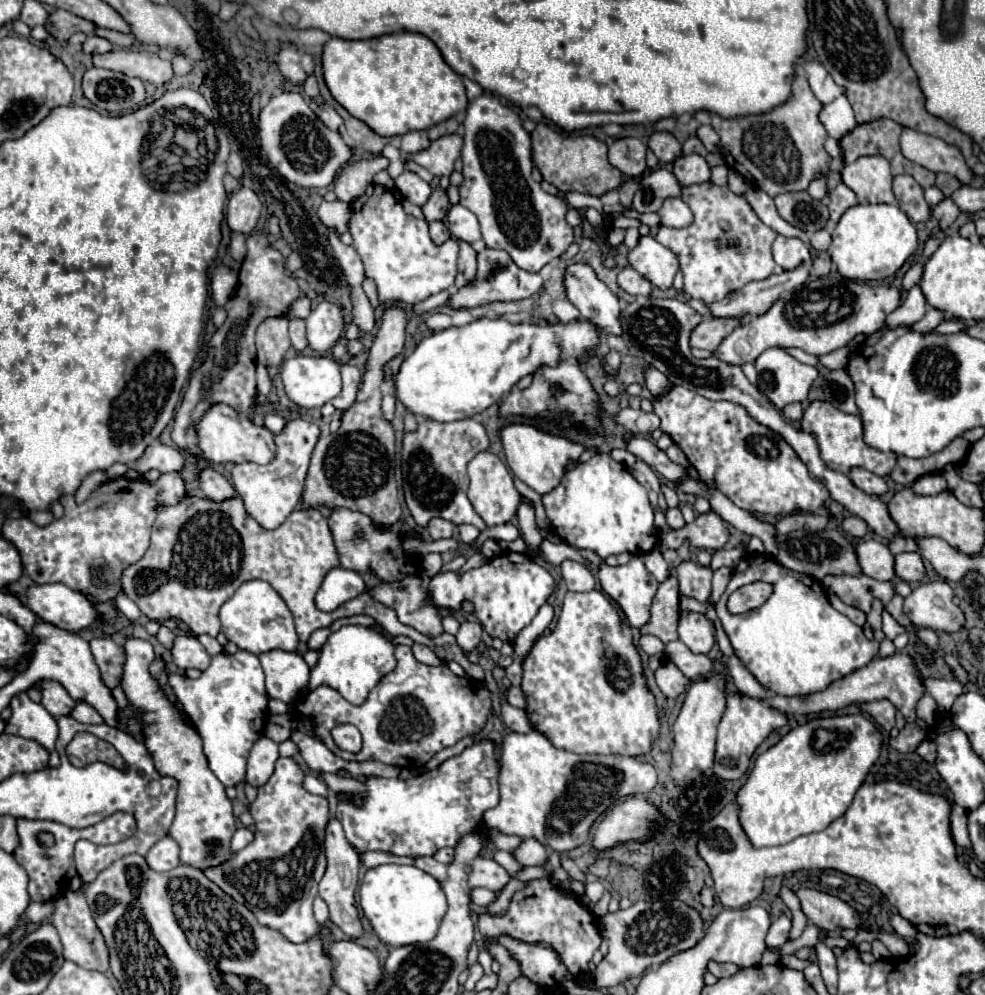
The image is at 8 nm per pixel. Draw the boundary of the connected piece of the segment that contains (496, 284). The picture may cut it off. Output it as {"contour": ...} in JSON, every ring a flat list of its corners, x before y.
{"contour":[[484,248,478,254,478,274,476,274,474,286,460,288,456,294,452,294,448,304,452,308,470,308,470,306,482,306,490,302,512,302,512,300,530,298,532,294,540,290,540,286,542,286,540,274,532,274,532,272,518,268,504,250]]}

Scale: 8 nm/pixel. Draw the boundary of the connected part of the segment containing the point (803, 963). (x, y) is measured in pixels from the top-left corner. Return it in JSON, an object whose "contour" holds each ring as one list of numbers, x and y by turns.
{"contour":[[783,955,780,959,780,963,787,968,801,971,804,970,809,964,811,964,808,959,801,960,794,955]]}

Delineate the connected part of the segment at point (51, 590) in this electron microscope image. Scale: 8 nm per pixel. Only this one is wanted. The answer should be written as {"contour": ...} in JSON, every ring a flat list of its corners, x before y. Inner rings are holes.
{"contour":[[34,584,26,590,28,608,44,622,68,632,80,632,92,622,102,620,98,604,64,584]]}

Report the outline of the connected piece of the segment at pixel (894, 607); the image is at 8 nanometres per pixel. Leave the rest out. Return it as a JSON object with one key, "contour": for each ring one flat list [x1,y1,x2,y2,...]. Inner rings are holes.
{"contour":[[898,594,890,600,890,604,886,606,886,610,892,614,892,618,894,618,898,624,902,624,902,626,910,626,908,616,902,612,902,598,900,598]]}

